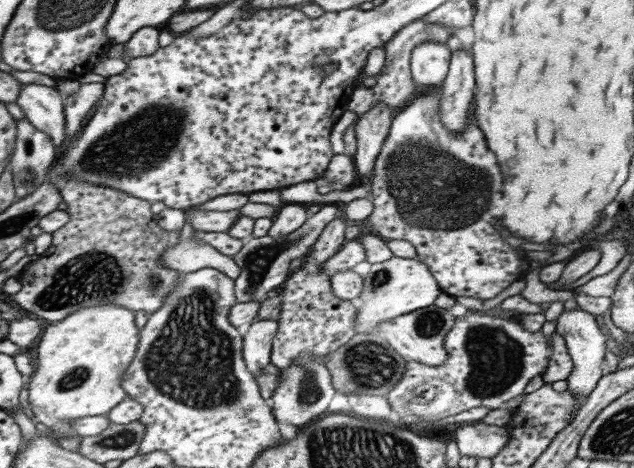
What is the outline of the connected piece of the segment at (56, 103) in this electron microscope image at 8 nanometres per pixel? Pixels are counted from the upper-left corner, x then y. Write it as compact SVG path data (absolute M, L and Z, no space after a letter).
M21 84L16 105L32 127L48 135L58 148L65 145L63 99L56 88L39 84Z

